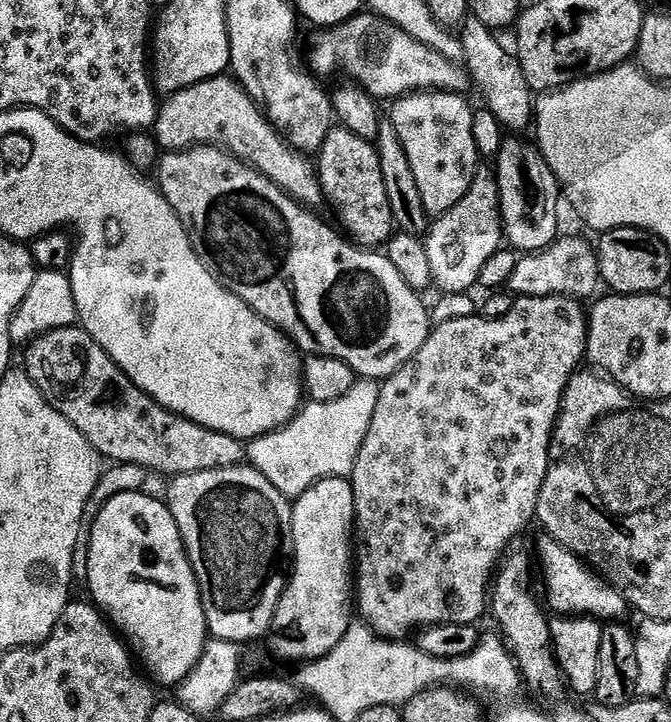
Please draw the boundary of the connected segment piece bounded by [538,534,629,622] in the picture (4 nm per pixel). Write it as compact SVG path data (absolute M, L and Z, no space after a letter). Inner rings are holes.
M544 534L541 537L538 568L540 560L540 568L544 571L544 584L548 587L546 604L553 613L556 611L556 614L564 618L595 618L601 622L616 622L621 619L620 615L623 612L629 611L629 606L620 597L620 593L607 580L597 575L579 556L567 552L551 536Z

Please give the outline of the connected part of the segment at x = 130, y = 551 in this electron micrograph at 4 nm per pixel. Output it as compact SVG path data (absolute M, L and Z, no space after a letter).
M120 492L101 506L96 521L93 524L91 521L86 543L88 546L86 583L92 591L91 599L103 609L107 619L118 629L119 635L138 657L139 663L141 665L144 663L148 667L147 675L157 685L158 683L183 685L203 660L210 633L200 597L200 587L167 503L163 499L155 500L144 492Z

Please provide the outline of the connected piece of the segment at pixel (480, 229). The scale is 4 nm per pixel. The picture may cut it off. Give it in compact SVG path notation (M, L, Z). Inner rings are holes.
M479 167L462 201L445 216L435 217L426 233L426 243L433 285L440 288L441 293L468 292L479 283L483 266L496 252L501 251L505 243L500 193L495 173L489 167Z

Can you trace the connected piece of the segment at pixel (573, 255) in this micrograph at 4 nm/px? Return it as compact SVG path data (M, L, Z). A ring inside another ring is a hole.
M568 236L565 240L564 237L557 238L549 248L540 252L521 255L514 266L514 274L508 279L507 287L513 288L511 291L517 297L571 296L584 302L587 296L597 295L596 287L601 287L601 284L595 247L576 236Z

